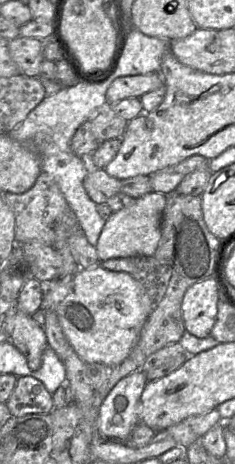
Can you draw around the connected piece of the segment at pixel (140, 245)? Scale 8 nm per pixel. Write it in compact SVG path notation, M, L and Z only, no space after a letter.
M151 191L136 198L130 206L112 212L95 246L100 261L119 257L153 255L161 238L161 222L166 199L166 194Z

